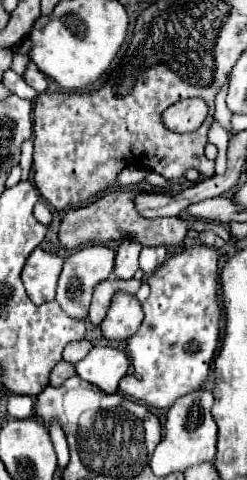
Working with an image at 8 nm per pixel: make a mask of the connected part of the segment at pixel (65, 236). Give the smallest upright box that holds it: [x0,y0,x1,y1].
[59,192,231,248]

